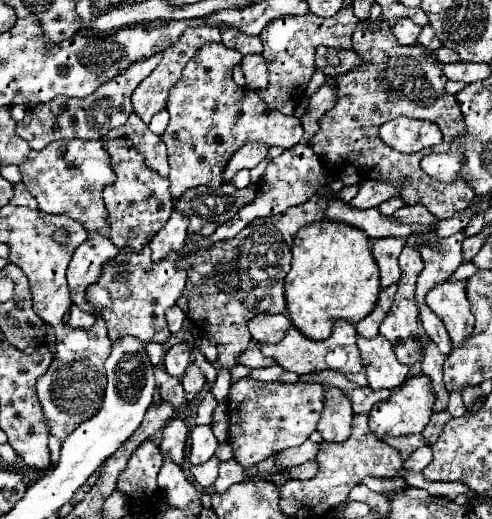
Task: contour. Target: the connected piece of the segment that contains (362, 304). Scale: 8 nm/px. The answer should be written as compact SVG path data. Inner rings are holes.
M319 221L303 227L291 247L291 271L285 277L287 315L307 339L323 341L337 319L357 323L365 319L379 297L379 269L371 259L371 241L363 231L337 221Z

